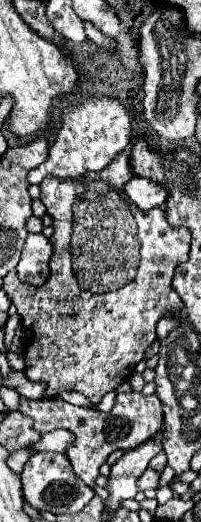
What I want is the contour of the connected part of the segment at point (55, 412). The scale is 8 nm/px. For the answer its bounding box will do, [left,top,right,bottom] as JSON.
[19,392,161,488]

